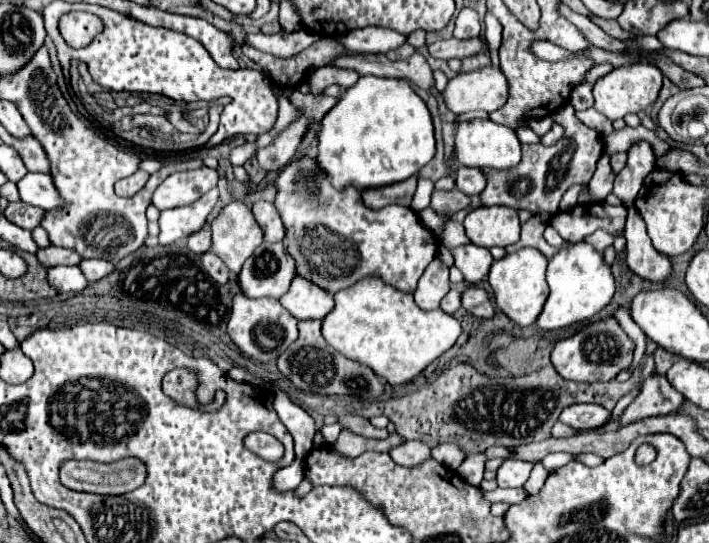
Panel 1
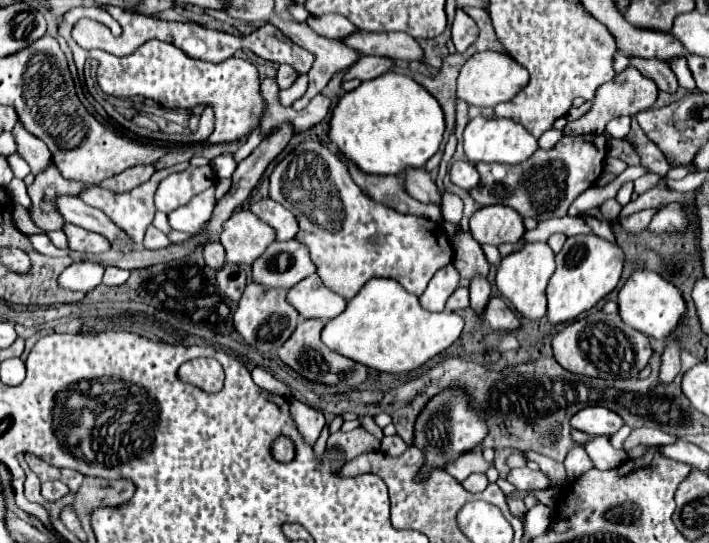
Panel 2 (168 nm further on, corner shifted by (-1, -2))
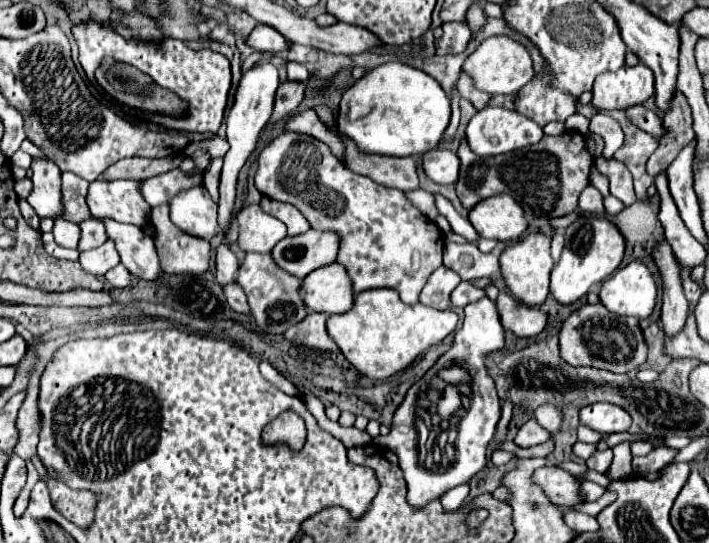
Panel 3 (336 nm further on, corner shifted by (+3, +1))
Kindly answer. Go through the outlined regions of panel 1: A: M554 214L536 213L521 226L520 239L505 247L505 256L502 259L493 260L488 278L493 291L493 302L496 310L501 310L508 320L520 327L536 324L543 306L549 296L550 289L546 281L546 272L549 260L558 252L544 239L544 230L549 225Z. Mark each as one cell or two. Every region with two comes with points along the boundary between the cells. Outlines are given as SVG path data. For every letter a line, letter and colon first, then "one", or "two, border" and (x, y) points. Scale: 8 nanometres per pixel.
A: two, border (506, 254), (519, 248), (530, 246), (536, 248), (548, 260)

